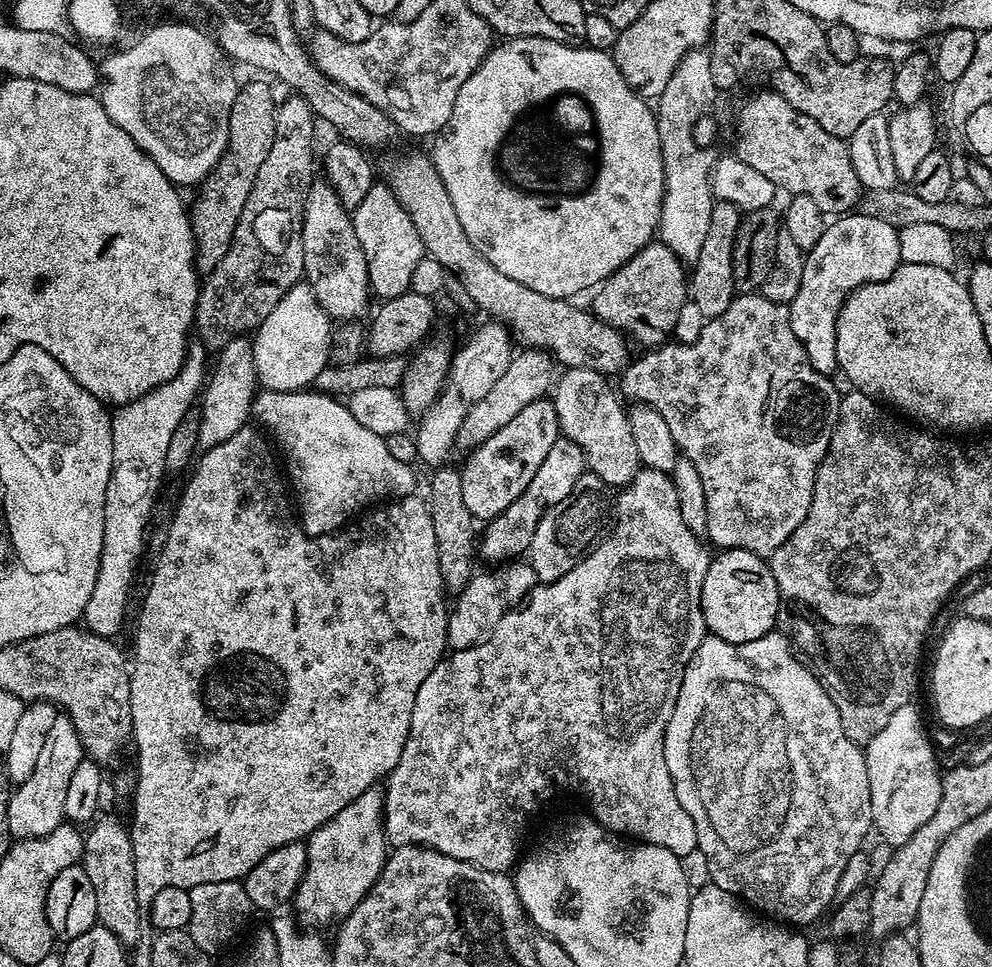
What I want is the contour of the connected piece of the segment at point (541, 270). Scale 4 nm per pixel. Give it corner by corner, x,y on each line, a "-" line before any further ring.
513,36
497,43
488,51
478,70
474,70
474,74
462,82
462,90
458,90
456,105
450,114
450,122
446,122
434,143
436,145
430,148
432,165
446,186
446,194
450,194
450,202
454,202
458,222
462,222
462,230
466,230
466,238
470,238
474,250
478,250
478,254
490,262
492,270
502,270
506,278
514,278
514,282
522,282
522,286
530,286
530,290
538,290
538,294
576,298
579,292
587,288
595,289
628,263
630,258
634,258
638,250
653,243
654,233
660,227
660,211
664,201
664,167
658,142
656,113
649,101
632,91
607,52
533,36

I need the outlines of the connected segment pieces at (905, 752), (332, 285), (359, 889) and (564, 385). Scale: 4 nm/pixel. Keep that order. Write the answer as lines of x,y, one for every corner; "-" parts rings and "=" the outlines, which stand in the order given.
915,703
902,706
890,714
890,720
870,738
870,742
863,749
866,762
866,778
870,778
870,806
872,807
872,822
875,831
880,831
880,836
889,846
905,844
934,814
938,802
942,800
942,772
938,767
937,749
932,749
928,736
924,733
924,720
916,709
=
323,178
313,179
308,188
300,233
304,255
303,279
314,290
314,298
318,298
324,313
336,322
359,321
370,301
366,254
362,254
358,234
354,234
349,209
344,207
=
373,786
307,837
304,870
290,901
291,907
296,907
299,923
316,930
319,924
328,924
332,919
339,922
349,916
380,877
389,852
384,835
384,793
=
588,367
565,369
562,374
555,383
552,396
561,435
583,450
585,467
602,478
607,487
623,488
633,480
642,465
627,411
621,406
617,391
612,390
609,379
603,373

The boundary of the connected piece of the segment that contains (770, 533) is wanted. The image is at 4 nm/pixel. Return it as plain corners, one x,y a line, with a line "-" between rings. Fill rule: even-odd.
759,294
737,295
736,299
730,302
730,306
722,310
722,314
711,317
705,323
696,342
689,344
668,342
655,350
645,351
643,354
645,356
641,360
633,359
628,367
619,373
619,391
624,396
628,395
629,401
648,404
651,408
656,408
658,414
666,418
666,426
670,426
670,434
674,434
674,442
679,455
689,459
698,470
698,475
702,478
703,493
706,494
707,538
712,539
717,544
715,547
720,550
741,548
757,554
770,554
775,548
782,546
782,542
786,542
786,538
790,538
790,534
798,530
798,526
810,510
814,478
830,446
830,438
838,422
841,398
841,394
832,384
831,376
824,376
818,370
814,370
814,366
810,366
810,358
806,358
806,350
802,350
802,342
798,342
798,337
794,334
794,326
790,326
788,305
770,302
770,298

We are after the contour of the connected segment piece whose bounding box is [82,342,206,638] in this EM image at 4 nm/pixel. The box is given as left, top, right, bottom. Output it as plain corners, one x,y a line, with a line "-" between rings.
189,343
184,365
174,378
129,404
119,405
111,413
114,458
110,482
106,486
102,554
98,578
94,578
94,594
90,594
90,602
86,602
82,617
83,627
95,636
116,638
124,628
128,595
132,592
132,579
136,576
136,559
139,558
144,544
146,546
148,519
152,516
160,483
166,477
164,463
166,450
170,447
170,434
178,430
178,426
186,418
186,414
193,411
201,395
202,385
206,380
204,355
206,349
203,344

